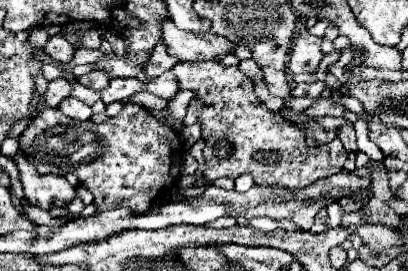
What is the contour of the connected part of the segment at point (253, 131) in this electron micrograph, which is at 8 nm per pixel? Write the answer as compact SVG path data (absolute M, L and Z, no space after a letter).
M216 60L206 62L180 62L172 68L172 72L180 80L182 90L196 90L196 98L204 104L198 122L202 126L202 138L206 142L204 146L204 160L206 168L202 176L208 184L212 184L216 178L238 178L240 174L250 174L256 184L262 186L284 186L284 188L306 188L312 182L338 174L346 162L346 148L338 138L334 138L330 144L324 146L308 146L304 140L304 134L298 130L298 126L290 120L286 120L280 112L268 110L254 94L254 84L236 68L236 66L224 66Z

